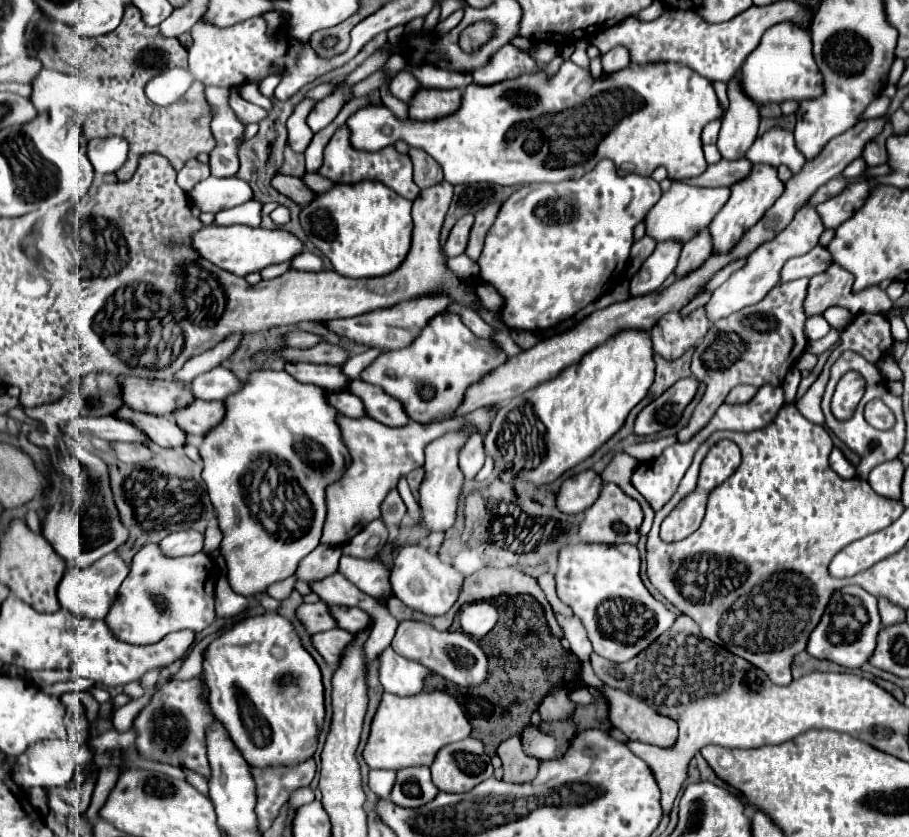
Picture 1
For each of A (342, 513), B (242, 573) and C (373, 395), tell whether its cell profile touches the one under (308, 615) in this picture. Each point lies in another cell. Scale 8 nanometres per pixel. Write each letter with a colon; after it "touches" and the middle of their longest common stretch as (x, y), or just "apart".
A: apart
B: apart
C: apart

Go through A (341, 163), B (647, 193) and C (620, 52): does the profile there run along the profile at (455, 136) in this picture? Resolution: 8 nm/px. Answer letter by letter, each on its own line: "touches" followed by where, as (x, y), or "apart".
A: touches (362, 150)
B: touches (588, 172)
C: touches (617, 70)

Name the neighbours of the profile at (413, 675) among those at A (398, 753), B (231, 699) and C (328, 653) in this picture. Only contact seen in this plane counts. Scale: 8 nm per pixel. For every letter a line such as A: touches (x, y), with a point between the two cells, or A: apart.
A: touches (403, 696)
B: apart
C: apart

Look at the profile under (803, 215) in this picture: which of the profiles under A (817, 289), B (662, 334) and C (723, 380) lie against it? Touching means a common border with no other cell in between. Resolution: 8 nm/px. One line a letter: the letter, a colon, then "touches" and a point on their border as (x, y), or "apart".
A: apart
B: touches (707, 315)
C: touches (745, 306)

